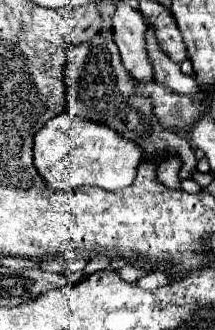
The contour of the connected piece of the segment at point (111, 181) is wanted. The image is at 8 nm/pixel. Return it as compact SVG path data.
M67 111L49 119L45 127L37 131L33 147L35 169L51 191L65 191L81 185L95 185L107 191L125 189L133 183L141 157L141 149L129 139L117 135L117 131L89 119L69 115Z

